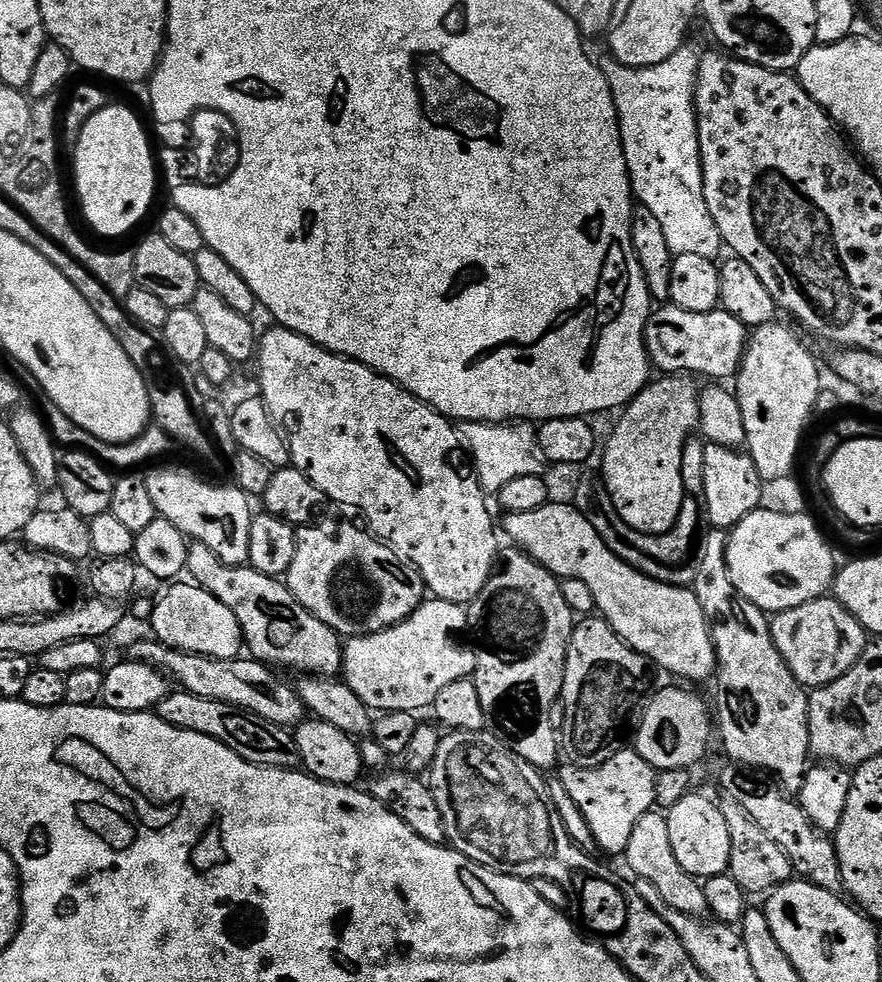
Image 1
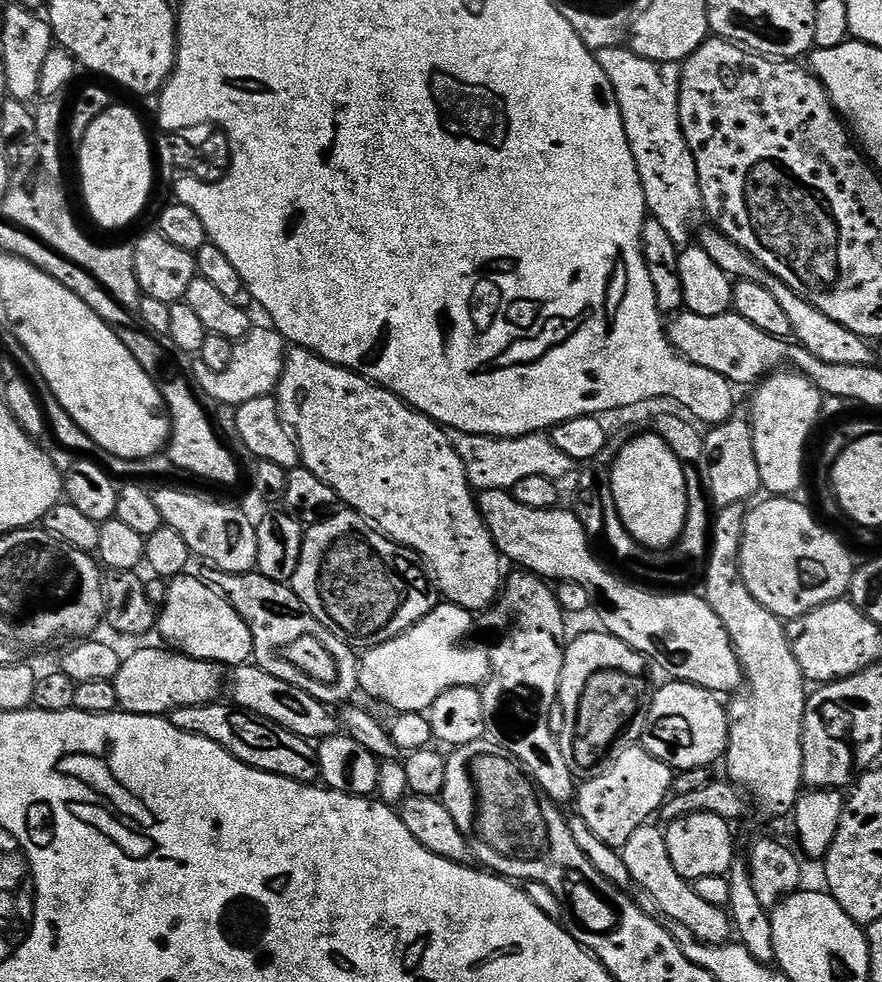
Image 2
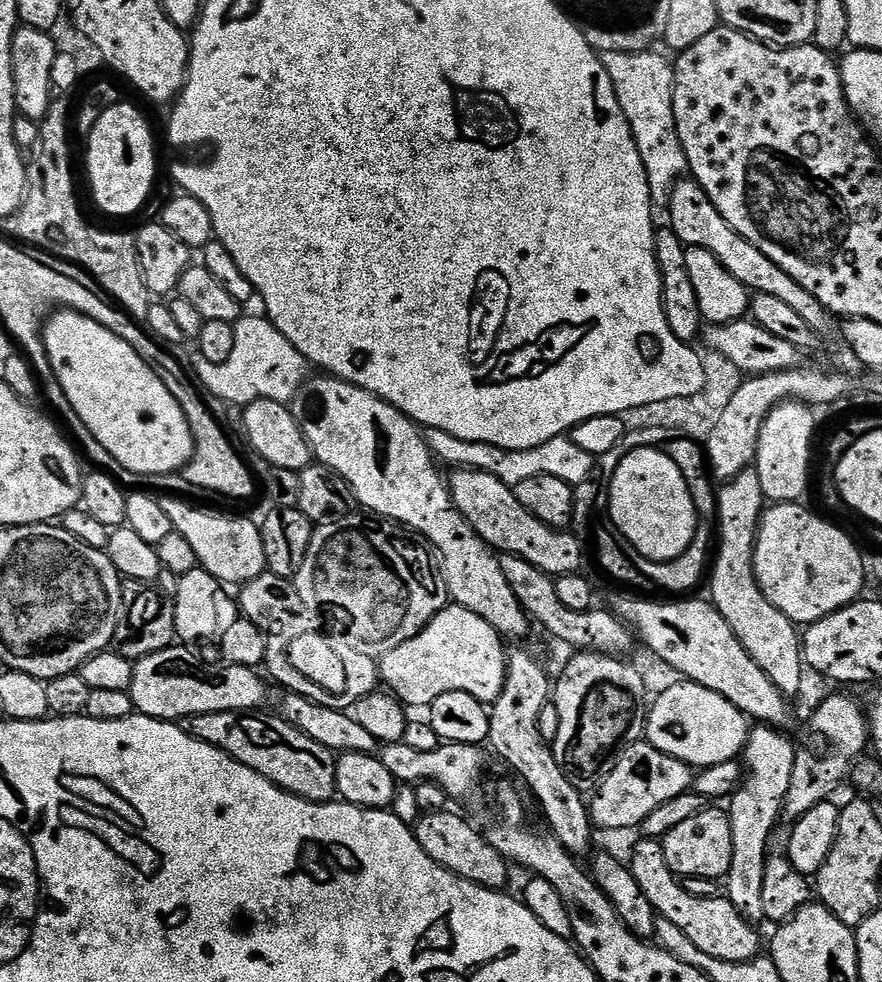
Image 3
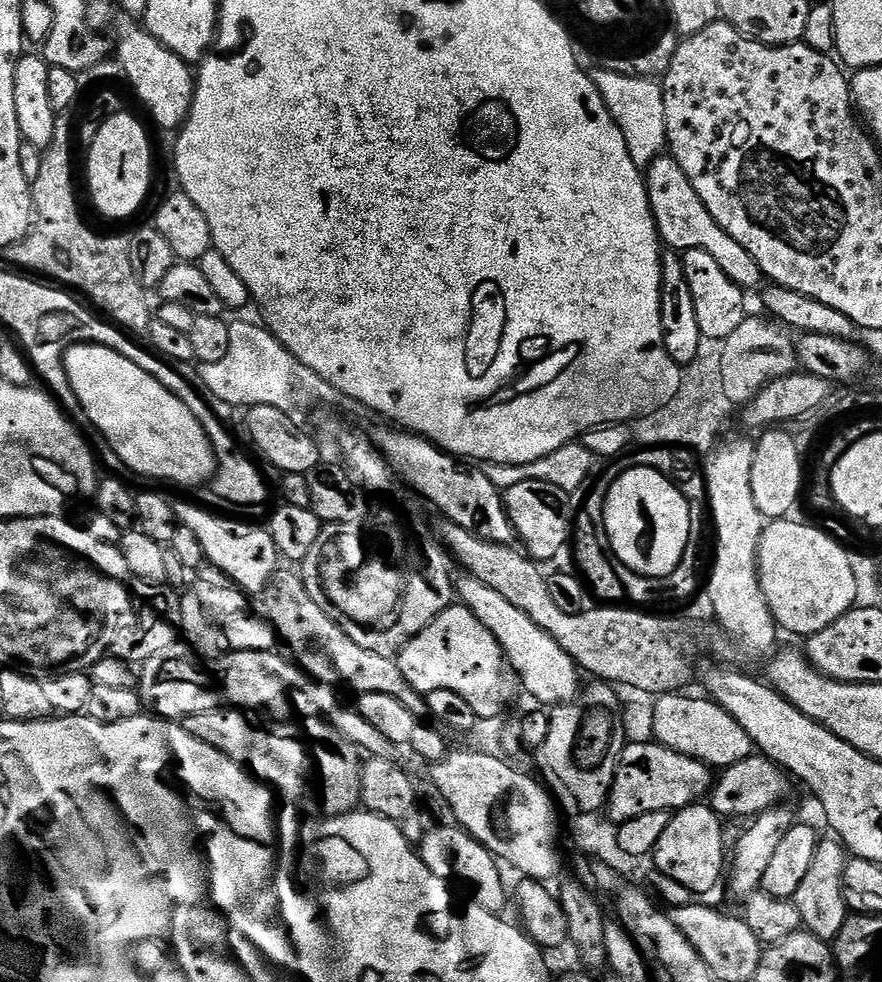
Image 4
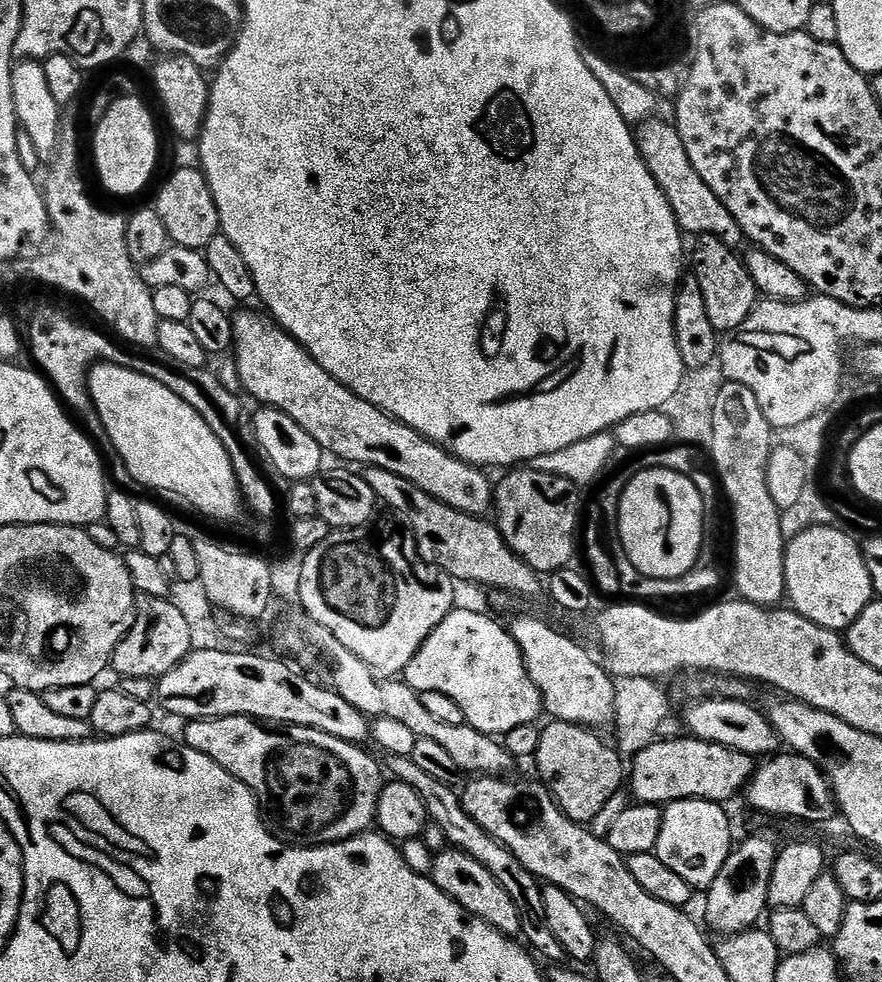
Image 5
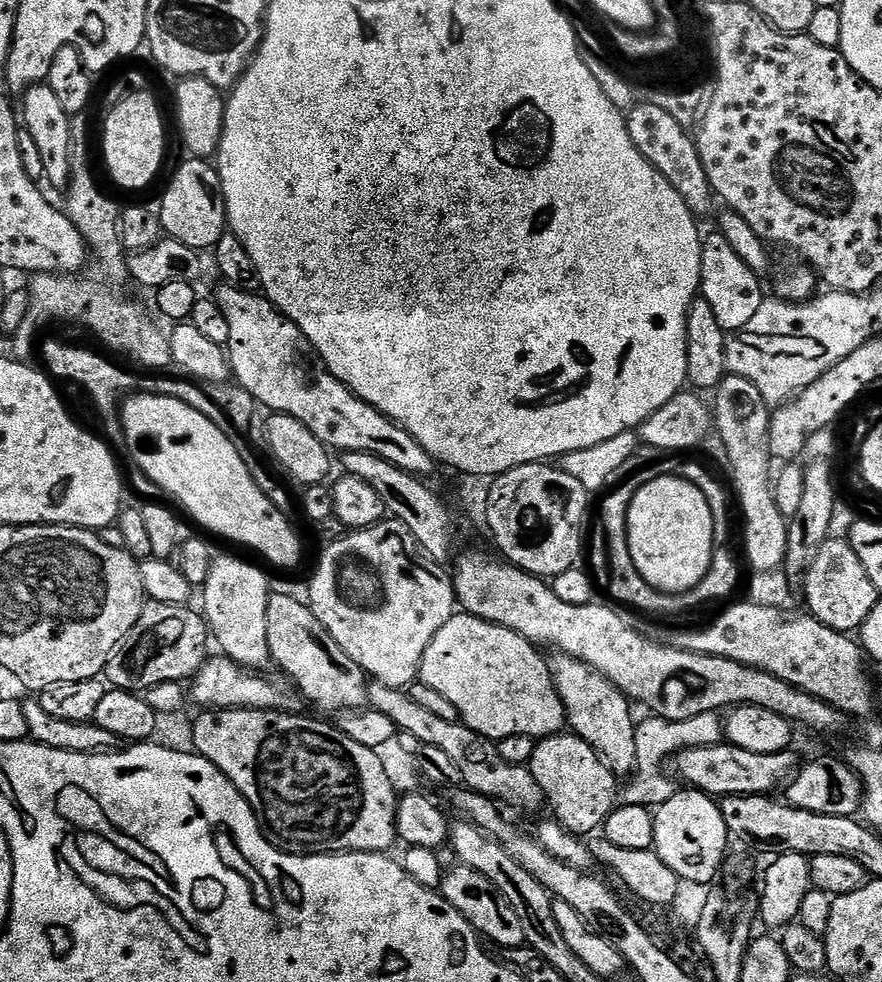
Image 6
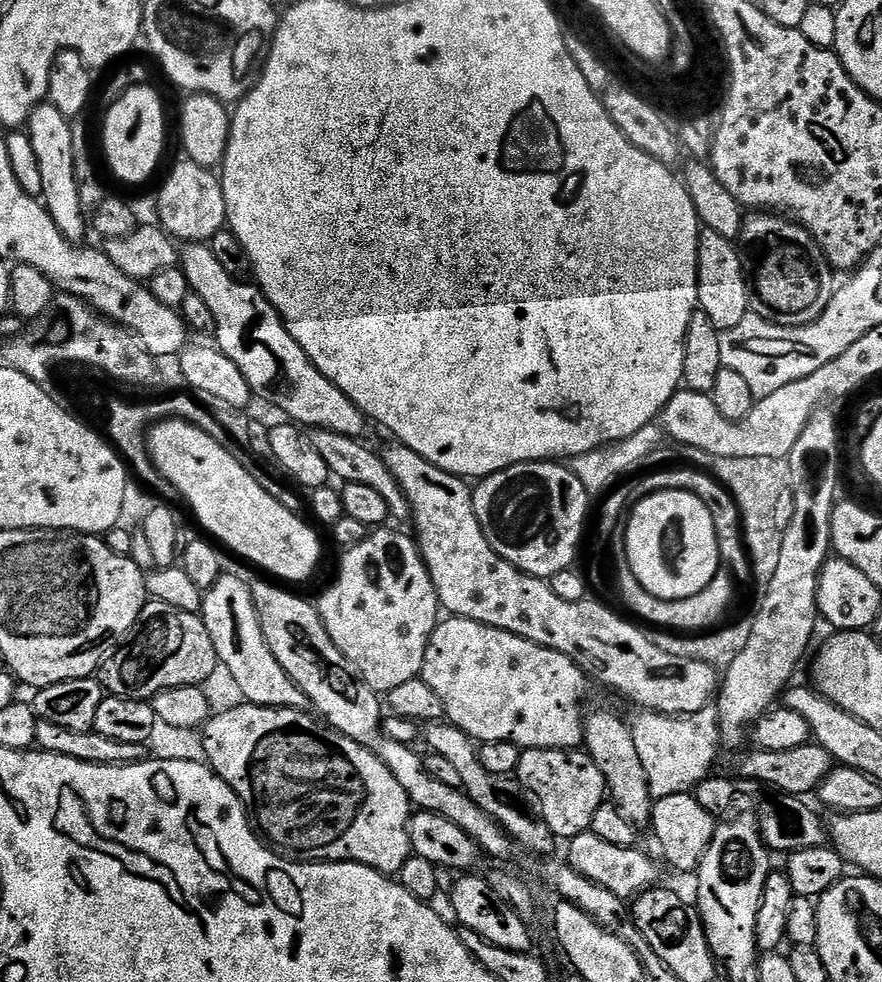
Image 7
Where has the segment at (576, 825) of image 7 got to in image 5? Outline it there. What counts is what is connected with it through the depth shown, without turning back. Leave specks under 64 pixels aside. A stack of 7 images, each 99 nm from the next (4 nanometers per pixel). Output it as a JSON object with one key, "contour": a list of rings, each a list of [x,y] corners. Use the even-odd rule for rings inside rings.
{"contour":[[[552,722],[549,723],[549,728],[545,727],[540,734],[540,741],[538,742],[538,750],[536,751],[534,757],[534,765],[536,764],[536,768],[540,771],[539,779],[542,781],[545,788],[551,792],[552,796],[556,800],[556,804],[558,807],[566,813],[571,820],[574,821],[576,824],[582,824],[585,826],[591,825],[592,819],[595,817],[596,814],[601,813],[603,806],[606,805],[606,802],[610,801],[610,798],[613,798],[616,792],[621,791],[622,783],[626,780],[626,764],[625,761],[622,759],[620,753],[617,751],[615,747],[610,746],[607,748],[606,745],[603,744],[602,741],[599,740],[601,738],[595,731],[589,730],[587,728],[580,727],[579,724],[562,724],[559,722]]]}

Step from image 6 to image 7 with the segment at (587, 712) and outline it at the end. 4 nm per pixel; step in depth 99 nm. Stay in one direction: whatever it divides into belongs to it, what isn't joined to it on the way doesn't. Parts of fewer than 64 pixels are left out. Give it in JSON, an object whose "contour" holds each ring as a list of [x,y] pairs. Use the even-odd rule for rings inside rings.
{"contour":[[[608,710],[587,713],[584,721],[583,747],[588,756],[594,758],[598,770],[602,771],[611,801],[615,803],[619,813],[638,828],[649,825],[654,799],[635,747],[631,725]]]}

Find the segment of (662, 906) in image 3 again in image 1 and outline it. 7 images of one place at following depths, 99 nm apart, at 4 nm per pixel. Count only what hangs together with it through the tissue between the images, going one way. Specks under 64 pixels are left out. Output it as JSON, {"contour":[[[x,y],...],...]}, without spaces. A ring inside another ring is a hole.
{"contour":[[[663,811],[647,812],[638,818],[638,822],[634,822],[634,830],[630,830],[630,842],[622,856],[628,859],[628,868],[633,872],[631,875],[636,880],[651,882],[668,908],[687,916],[704,918],[709,915],[703,883],[697,877],[686,874],[686,870],[678,866],[678,858],[674,858],[674,850],[670,847],[668,817]]]}

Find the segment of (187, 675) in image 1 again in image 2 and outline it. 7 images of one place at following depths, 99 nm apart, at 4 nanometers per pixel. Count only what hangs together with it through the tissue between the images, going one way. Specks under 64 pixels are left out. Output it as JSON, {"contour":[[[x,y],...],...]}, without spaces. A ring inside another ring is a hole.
{"contour":[[[255,663],[239,665],[231,673],[231,703],[254,714],[262,714],[262,718],[270,718],[278,726],[298,734],[309,742],[319,742],[337,735],[341,731],[340,722],[335,711],[327,708],[325,701],[318,696],[311,696],[301,685],[291,685],[283,675],[275,677],[270,671],[256,667]]]}

